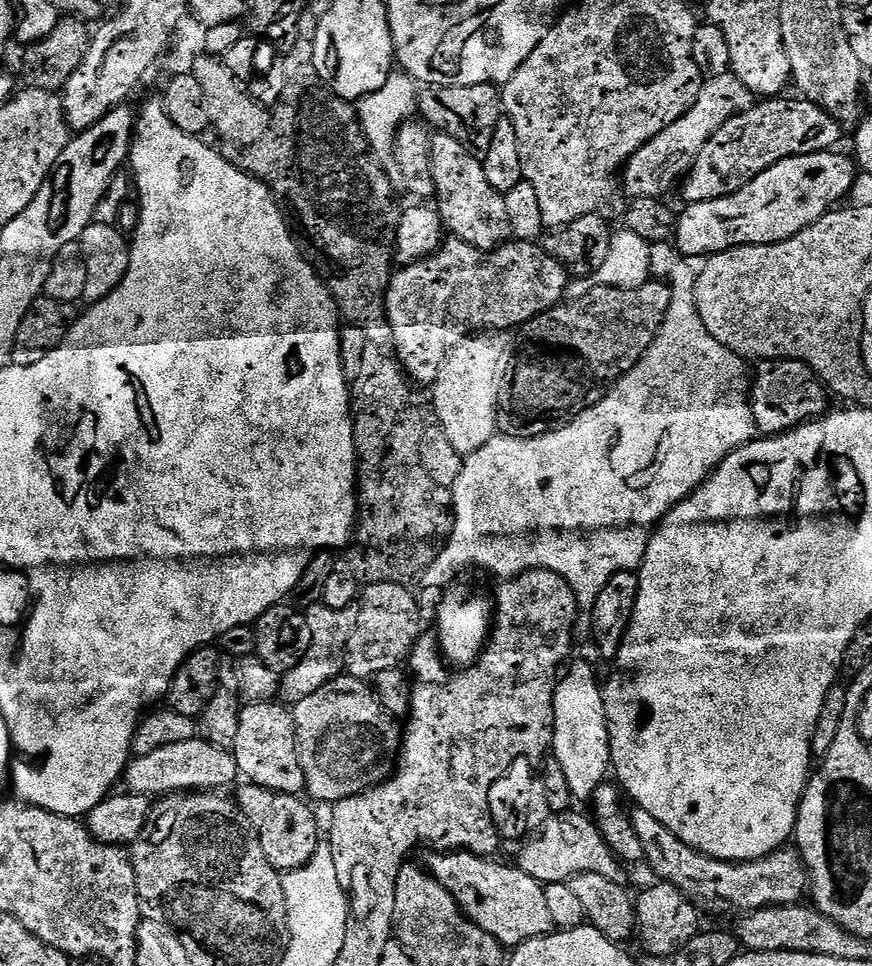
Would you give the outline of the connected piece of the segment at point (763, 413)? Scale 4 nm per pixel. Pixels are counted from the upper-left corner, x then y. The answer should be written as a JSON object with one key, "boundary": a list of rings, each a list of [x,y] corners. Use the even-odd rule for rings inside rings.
{"boundary":[[[762,360],[755,365],[756,377],[750,380],[750,403],[757,433],[761,437],[780,436],[791,428],[817,419],[829,411],[829,397],[815,372],[800,360]]]}

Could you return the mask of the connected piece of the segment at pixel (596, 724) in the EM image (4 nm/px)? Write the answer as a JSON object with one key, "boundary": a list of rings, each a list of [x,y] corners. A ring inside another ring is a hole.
{"boundary":[[[576,664],[557,679],[554,694],[554,730],[552,731],[551,755],[566,774],[566,786],[570,786],[577,801],[591,801],[593,792],[605,783],[612,762],[608,749],[608,720],[604,717],[604,694],[596,685],[592,668],[588,664]]]}

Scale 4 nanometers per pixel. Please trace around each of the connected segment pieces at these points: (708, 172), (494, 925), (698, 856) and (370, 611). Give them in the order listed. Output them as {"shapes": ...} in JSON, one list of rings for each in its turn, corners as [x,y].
{"shapes":[[[[803,98],[784,99],[761,99],[755,106],[727,120],[710,137],[683,177],[685,205],[726,198],[786,158],[826,152],[837,147],[841,125],[824,109]]],[[[446,852],[443,854],[429,855],[427,871],[441,884],[451,896],[457,909],[473,924],[480,927],[486,934],[490,934],[505,949],[514,950],[527,940],[537,940],[543,936],[551,936],[554,925],[550,918],[550,906],[546,902],[544,885],[530,878],[519,866],[512,868],[508,864],[495,864],[492,858],[474,856],[470,852]]],[[[645,812],[639,813],[634,829],[644,844],[643,863],[648,863],[649,870],[660,879],[657,881],[684,893],[684,899],[699,911],[701,908],[716,916],[724,916],[727,912],[743,914],[763,908],[780,908],[783,904],[800,904],[803,896],[805,899],[809,887],[808,873],[804,870],[800,853],[795,850],[771,852],[769,856],[743,862],[714,860],[683,844],[662,826],[662,822],[650,818]]],[[[390,582],[363,585],[358,596],[358,622],[354,622],[354,630],[350,634],[350,642],[346,642],[344,651],[344,672],[349,676],[365,682],[371,681],[374,674],[382,674],[382,670],[401,667],[412,654],[412,648],[422,635],[420,629],[420,608],[412,597],[411,587]]]]}

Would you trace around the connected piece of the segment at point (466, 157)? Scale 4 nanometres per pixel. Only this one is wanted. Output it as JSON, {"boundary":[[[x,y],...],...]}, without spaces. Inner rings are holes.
{"boundary":[[[436,134],[431,137],[428,146],[428,160],[429,174],[433,178],[434,207],[440,213],[443,227],[447,231],[449,228],[455,239],[485,254],[505,243],[510,236],[506,204],[503,195],[486,182],[481,157],[469,152],[462,142]]]}

